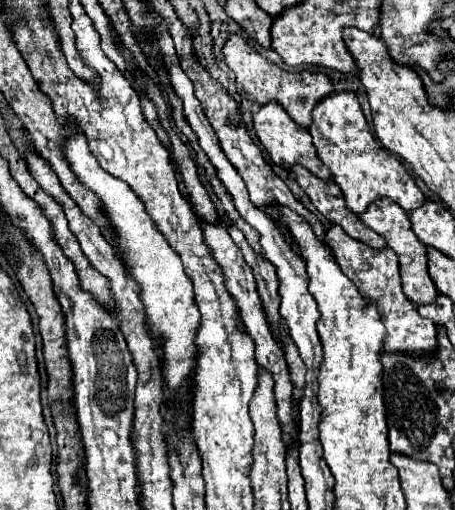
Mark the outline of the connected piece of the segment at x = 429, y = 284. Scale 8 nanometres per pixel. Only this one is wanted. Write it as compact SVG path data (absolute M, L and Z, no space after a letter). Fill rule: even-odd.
M381 198L381 200L373 202L367 208L367 212L363 212L359 218L371 230L375 230L377 234L381 234L385 238L387 246L399 256L399 262L401 262L401 280L403 280L403 292L405 292L405 296L411 302L415 302L417 306L419 304L435 302L435 298L437 298L437 286L433 284L433 280L431 280L431 276L427 272L427 246L423 242L419 242L419 238L413 234L411 222L409 222L409 216L405 214L405 210L401 210L401 206L397 206L395 202Z

